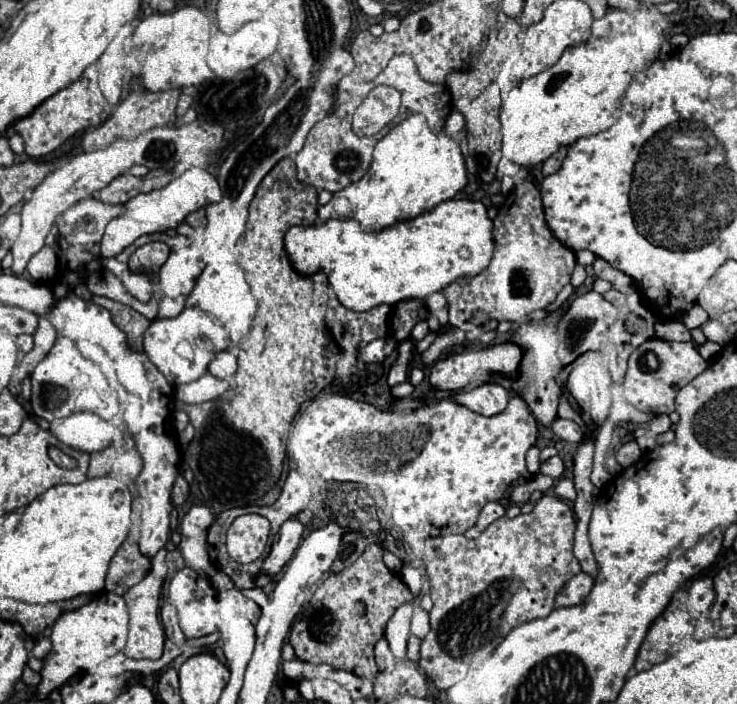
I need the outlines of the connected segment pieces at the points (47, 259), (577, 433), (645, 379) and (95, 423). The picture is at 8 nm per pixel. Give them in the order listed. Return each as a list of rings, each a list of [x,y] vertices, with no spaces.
[[[44,246],[38,254],[34,254],[28,262],[28,272],[34,280],[50,280],[54,278],[58,268],[58,256],[52,246]]]
[[[556,418],[550,428],[552,428],[552,432],[554,432],[560,440],[566,440],[566,442],[570,442],[570,444],[578,444],[578,442],[584,438],[582,428],[580,428],[574,420]]]
[[[650,338],[630,354],[628,370],[622,382],[622,398],[646,414],[670,414],[674,412],[676,392],[706,368],[708,360],[698,354],[694,342],[668,342]]]
[[[76,412],[68,418],[52,420],[50,432],[64,444],[82,450],[82,452],[98,452],[110,446],[114,426],[92,412]]]

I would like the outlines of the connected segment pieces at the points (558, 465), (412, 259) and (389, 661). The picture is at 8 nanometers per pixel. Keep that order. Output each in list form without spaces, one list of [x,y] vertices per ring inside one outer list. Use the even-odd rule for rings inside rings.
[[[552,456],[550,460],[546,460],[546,462],[540,464],[540,474],[546,474],[546,476],[550,476],[554,480],[560,478],[562,472],[564,472],[564,464],[562,464],[560,456]]]
[[[446,200],[434,210],[420,214],[418,218],[398,222],[380,232],[364,232],[356,220],[328,220],[314,226],[294,226],[286,232],[286,252],[300,274],[314,274],[324,270],[338,300],[356,312],[366,312],[380,304],[398,304],[402,300],[422,300],[458,278],[472,278],[480,274],[494,252],[494,222],[488,218],[486,206],[474,200]]]
[[[384,638],[376,642],[374,656],[376,656],[376,666],[378,666],[380,672],[392,672],[392,670],[394,670],[394,666],[396,666],[396,658],[394,658],[394,654],[390,652],[388,642],[386,642]]]

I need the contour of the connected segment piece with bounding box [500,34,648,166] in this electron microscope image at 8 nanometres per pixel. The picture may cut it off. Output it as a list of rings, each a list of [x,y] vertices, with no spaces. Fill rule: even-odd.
[[[632,34],[566,48],[554,66],[514,86],[502,102],[502,156],[518,166],[536,166],[558,152],[560,146],[604,132],[616,120],[614,110],[634,72],[644,68],[646,62],[640,42]]]

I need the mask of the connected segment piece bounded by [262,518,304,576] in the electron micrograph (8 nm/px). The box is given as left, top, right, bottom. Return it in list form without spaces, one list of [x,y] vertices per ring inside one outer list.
[[[294,518],[286,520],[286,522],[280,526],[278,534],[274,536],[274,544],[272,544],[272,550],[270,550],[268,558],[264,560],[262,572],[270,574],[270,576],[278,574],[278,572],[282,570],[282,566],[284,566],[284,564],[292,558],[292,554],[296,552],[298,544],[300,544],[300,540],[302,540],[302,532],[304,532],[304,526],[302,526],[298,520],[294,520]]]

